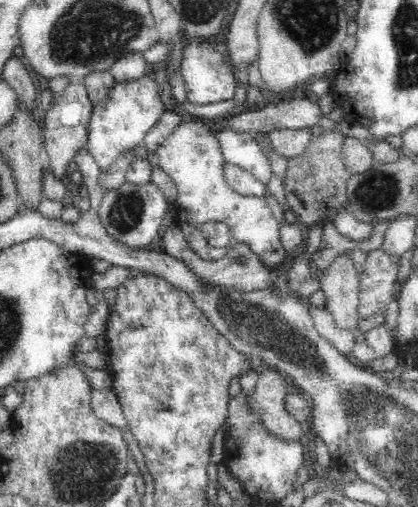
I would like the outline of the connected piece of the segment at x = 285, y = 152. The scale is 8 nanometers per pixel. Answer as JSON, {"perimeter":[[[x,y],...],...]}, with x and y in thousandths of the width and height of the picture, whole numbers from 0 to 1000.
{"perimeter":[[[744,252],[713,254],[656,254],[644,258],[622,258],[620,264],[634,264],[644,272],[644,290],[670,308],[703,312],[732,296],[739,280],[746,276]]]}

